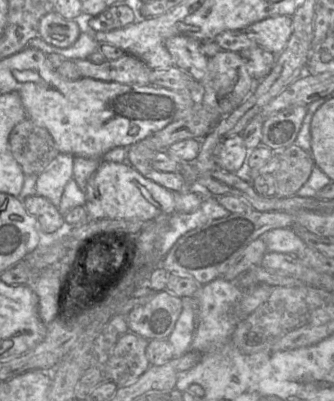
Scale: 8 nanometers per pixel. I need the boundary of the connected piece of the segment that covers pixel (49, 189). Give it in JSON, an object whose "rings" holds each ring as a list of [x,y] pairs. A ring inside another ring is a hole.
{"rings":[[[60,153],[52,162],[37,175],[36,195],[48,199],[54,206],[58,206],[65,185],[73,175],[74,156]]]}

